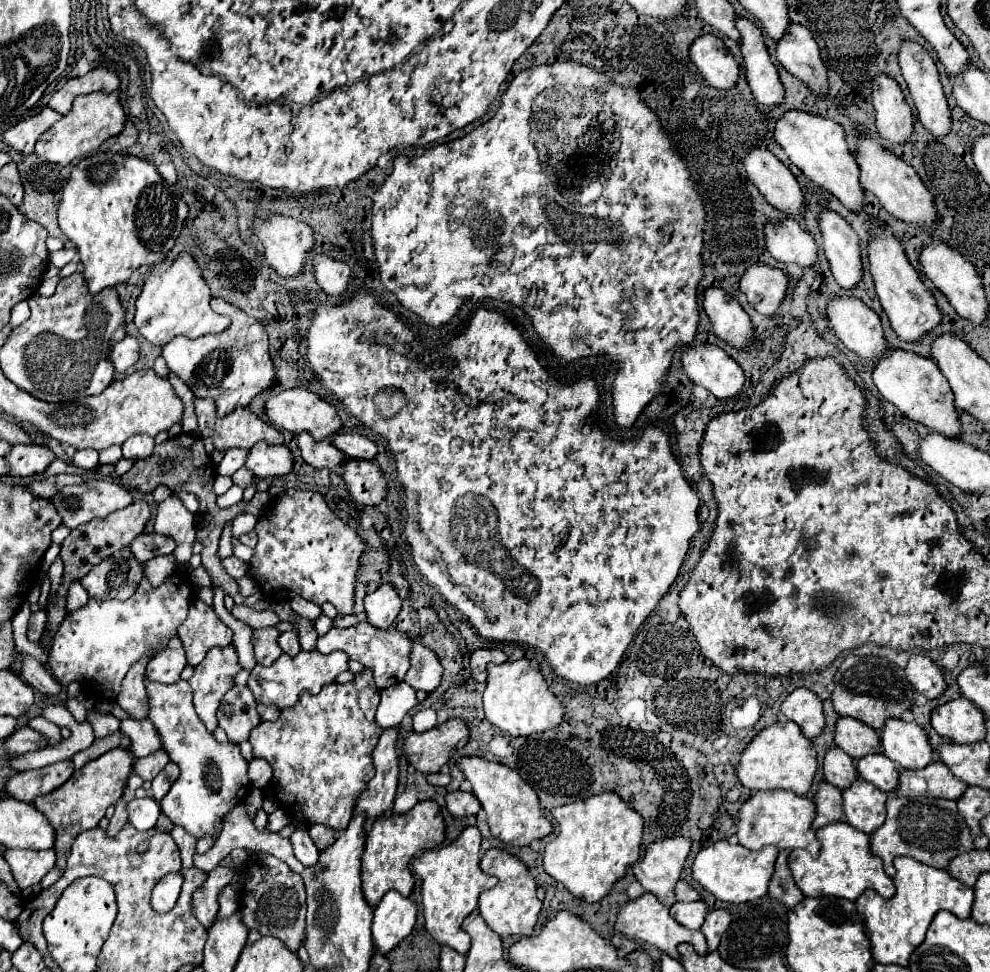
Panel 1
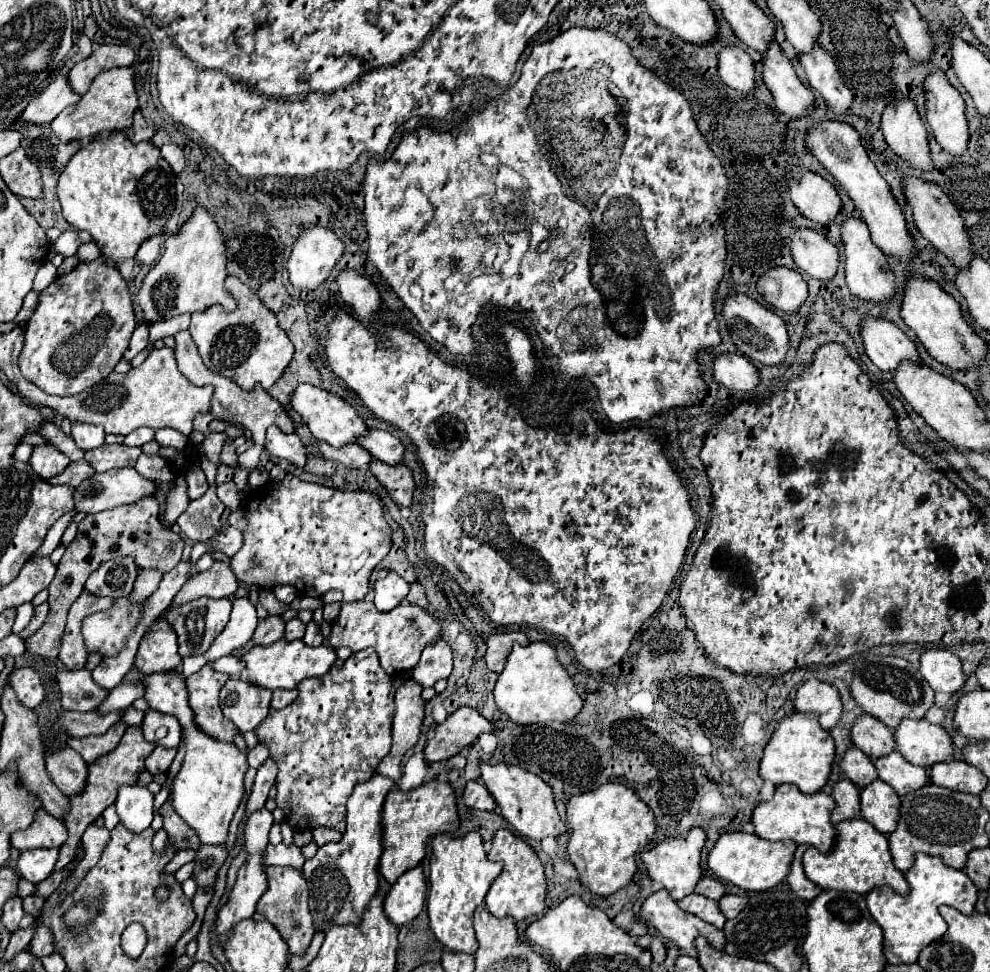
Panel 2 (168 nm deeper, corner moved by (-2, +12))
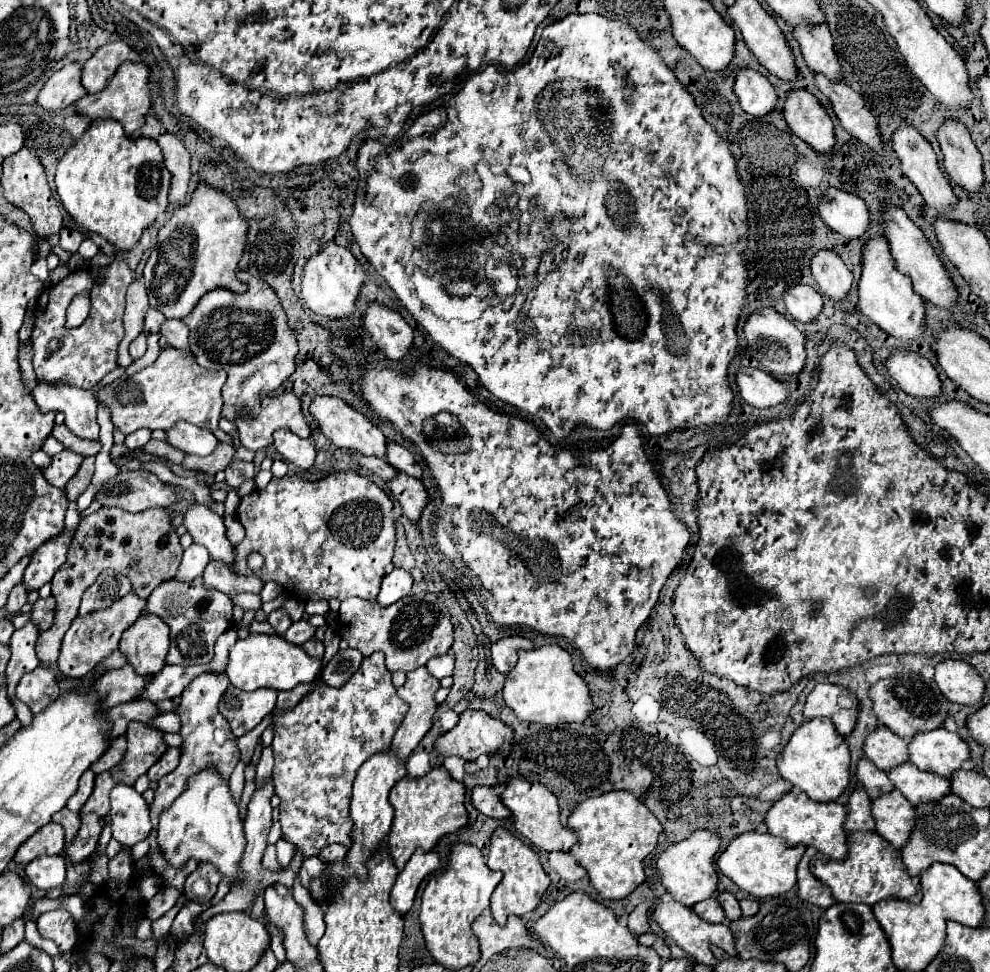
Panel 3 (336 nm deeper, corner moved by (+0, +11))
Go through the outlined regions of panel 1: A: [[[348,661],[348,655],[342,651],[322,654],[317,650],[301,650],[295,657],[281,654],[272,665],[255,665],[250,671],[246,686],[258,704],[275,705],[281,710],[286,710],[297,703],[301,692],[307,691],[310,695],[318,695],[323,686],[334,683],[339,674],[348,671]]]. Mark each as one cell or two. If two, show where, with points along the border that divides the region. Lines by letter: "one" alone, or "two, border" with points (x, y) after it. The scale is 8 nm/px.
A: one

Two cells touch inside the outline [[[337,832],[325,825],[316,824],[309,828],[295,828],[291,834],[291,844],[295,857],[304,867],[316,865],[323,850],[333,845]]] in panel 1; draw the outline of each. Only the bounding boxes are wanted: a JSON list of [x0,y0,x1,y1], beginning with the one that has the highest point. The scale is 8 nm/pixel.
[[308,824,337,853],[290,828,321,867]]

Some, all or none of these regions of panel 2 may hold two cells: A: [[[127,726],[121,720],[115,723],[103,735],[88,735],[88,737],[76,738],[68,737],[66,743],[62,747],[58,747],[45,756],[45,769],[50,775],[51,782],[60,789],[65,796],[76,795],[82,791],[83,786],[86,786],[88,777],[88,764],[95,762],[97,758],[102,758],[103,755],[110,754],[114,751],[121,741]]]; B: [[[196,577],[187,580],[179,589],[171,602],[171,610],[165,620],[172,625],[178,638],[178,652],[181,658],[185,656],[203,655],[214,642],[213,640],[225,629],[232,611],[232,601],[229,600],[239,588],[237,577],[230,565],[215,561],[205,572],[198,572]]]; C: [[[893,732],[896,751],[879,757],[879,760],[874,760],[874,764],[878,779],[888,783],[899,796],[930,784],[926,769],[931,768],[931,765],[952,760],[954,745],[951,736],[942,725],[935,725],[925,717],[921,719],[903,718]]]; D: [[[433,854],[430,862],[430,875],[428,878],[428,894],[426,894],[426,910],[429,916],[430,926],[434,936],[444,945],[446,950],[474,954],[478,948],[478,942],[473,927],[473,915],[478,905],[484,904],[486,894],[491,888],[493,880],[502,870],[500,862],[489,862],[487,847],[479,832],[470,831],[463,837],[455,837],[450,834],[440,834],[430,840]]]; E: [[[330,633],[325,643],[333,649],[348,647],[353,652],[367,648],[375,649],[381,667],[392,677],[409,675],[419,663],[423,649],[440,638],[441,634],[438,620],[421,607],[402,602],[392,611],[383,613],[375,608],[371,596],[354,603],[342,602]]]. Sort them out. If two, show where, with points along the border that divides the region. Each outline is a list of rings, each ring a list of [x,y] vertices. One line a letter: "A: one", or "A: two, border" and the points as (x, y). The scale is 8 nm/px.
A: two, border (67, 745), (78, 754), (87, 764)
B: two, border (228, 598), (200, 596), (171, 607)
C: two, border (896, 750), (909, 762), (921, 766), (925, 770)
D: one
E: one

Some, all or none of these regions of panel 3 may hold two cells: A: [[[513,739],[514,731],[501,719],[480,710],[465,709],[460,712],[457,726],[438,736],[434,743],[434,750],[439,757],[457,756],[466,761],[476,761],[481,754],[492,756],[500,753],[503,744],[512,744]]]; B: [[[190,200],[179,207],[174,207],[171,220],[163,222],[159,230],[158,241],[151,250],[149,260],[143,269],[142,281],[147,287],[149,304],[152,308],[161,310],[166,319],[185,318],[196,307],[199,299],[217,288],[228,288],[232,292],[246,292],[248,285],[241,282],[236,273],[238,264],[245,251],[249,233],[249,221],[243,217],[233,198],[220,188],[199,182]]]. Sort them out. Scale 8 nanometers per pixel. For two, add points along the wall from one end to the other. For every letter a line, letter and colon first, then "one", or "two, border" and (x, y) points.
A: one
B: one

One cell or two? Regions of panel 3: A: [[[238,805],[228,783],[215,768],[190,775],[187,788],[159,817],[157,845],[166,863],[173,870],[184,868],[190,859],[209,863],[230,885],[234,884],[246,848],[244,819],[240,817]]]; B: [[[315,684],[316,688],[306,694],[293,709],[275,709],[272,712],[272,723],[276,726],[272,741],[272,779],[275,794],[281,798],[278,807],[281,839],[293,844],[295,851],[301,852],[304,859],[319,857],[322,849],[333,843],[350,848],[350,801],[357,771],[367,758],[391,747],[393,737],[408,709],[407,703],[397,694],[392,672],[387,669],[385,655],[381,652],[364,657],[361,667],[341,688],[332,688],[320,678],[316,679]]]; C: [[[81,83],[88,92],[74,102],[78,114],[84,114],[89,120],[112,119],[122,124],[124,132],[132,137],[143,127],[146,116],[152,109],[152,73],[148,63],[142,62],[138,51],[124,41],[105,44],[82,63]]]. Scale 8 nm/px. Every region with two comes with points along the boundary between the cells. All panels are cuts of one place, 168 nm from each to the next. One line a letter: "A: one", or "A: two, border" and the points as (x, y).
A: one
B: one
C: two, border (141, 61), (125, 61), (100, 91), (88, 94)

